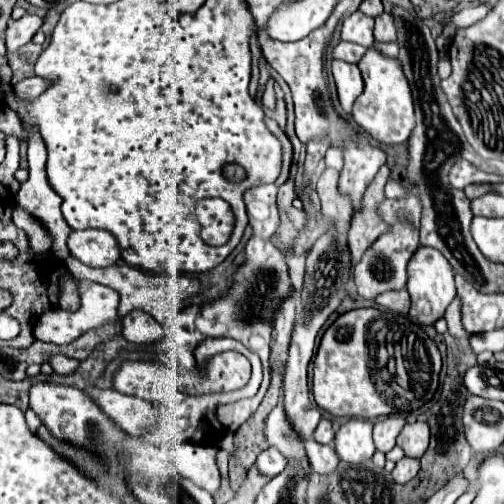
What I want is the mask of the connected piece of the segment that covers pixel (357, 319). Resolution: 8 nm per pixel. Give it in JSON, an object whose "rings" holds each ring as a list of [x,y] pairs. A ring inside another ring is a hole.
{"rings":[[[352,309],[342,313],[324,333],[316,359],[314,359],[314,381],[312,393],[322,411],[336,417],[360,417],[374,419],[380,415],[392,415],[396,409],[390,407],[370,377],[370,355],[368,337],[370,325],[376,319],[376,309]]]}

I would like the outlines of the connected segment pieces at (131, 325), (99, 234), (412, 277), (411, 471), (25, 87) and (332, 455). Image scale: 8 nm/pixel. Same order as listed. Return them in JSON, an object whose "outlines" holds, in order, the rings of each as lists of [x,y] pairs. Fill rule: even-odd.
{"outlines":[[[[132,311],[122,319],[122,335],[130,343],[156,343],[164,337],[162,325],[144,311]]],[[[104,229],[70,231],[68,249],[76,259],[90,267],[110,267],[120,261],[120,247]]],[[[418,247],[416,255],[412,257],[412,263],[408,263],[408,293],[412,297],[410,317],[416,319],[418,323],[424,323],[424,325],[432,325],[440,317],[444,317],[446,307],[456,297],[452,265],[434,247]]],[[[404,457],[396,463],[394,471],[392,471],[392,479],[394,483],[408,483],[412,477],[416,477],[420,469],[420,461],[412,459],[412,457]]],[[[38,75],[28,77],[28,79],[24,79],[24,81],[20,81],[20,83],[14,85],[14,91],[16,91],[20,97],[24,97],[24,99],[28,99],[28,97],[38,97],[38,95],[44,93],[46,89],[48,89],[48,79],[40,79]]],[[[314,439],[306,441],[306,451],[308,451],[308,461],[310,461],[312,471],[320,475],[332,473],[340,461],[332,445],[320,445]]]]}

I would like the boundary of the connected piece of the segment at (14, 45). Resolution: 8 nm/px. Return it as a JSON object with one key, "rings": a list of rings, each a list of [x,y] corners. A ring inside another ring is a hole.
{"rings":[[[26,13],[18,21],[10,21],[8,29],[6,29],[6,47],[8,47],[8,51],[16,51],[18,47],[32,41],[34,33],[40,27],[42,27],[42,19],[38,15],[30,15],[30,13]]]}

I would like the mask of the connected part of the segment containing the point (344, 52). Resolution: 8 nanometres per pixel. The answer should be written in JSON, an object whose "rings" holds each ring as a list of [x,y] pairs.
{"rings":[[[342,41],[342,43],[338,43],[336,47],[334,47],[334,59],[340,59],[340,61],[348,61],[348,63],[358,63],[360,59],[362,59],[362,55],[364,55],[364,47],[360,47],[360,45],[356,45],[356,43],[346,43],[346,41]]]}

